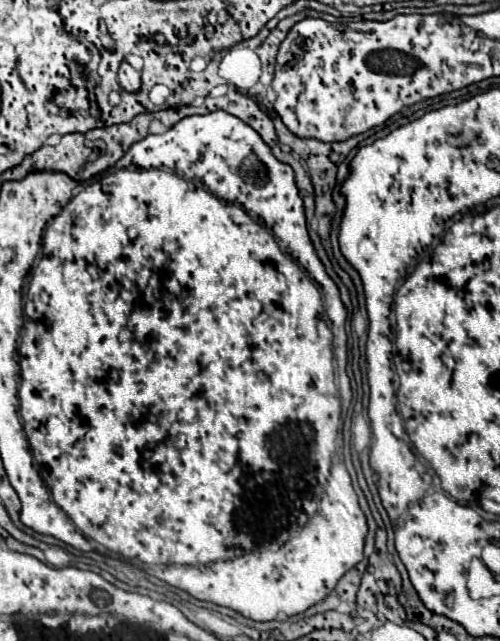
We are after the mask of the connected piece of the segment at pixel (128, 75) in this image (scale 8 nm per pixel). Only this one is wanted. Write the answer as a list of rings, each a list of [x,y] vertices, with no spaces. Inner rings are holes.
[[[123,61],[119,67],[119,85],[127,93],[137,93],[141,89],[141,75],[127,61]]]

